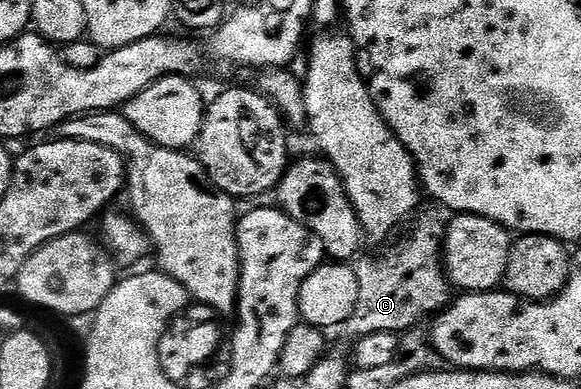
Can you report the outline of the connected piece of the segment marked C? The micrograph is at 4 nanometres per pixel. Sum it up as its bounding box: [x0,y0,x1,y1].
[342,222,454,340]

